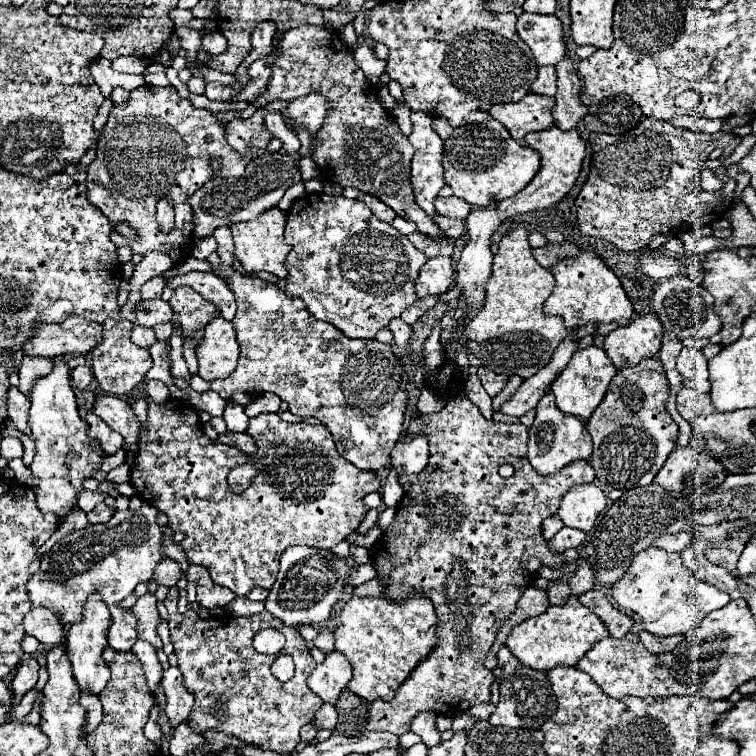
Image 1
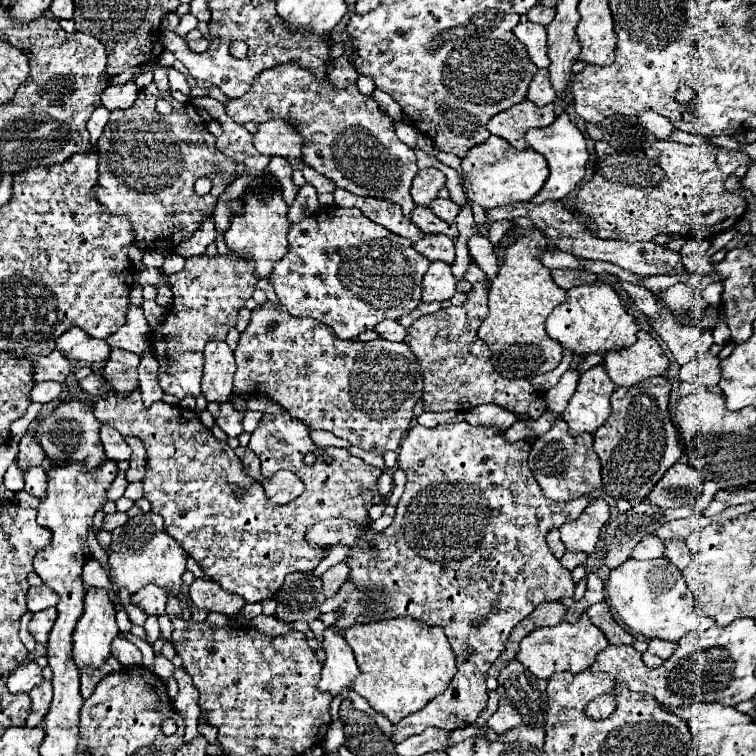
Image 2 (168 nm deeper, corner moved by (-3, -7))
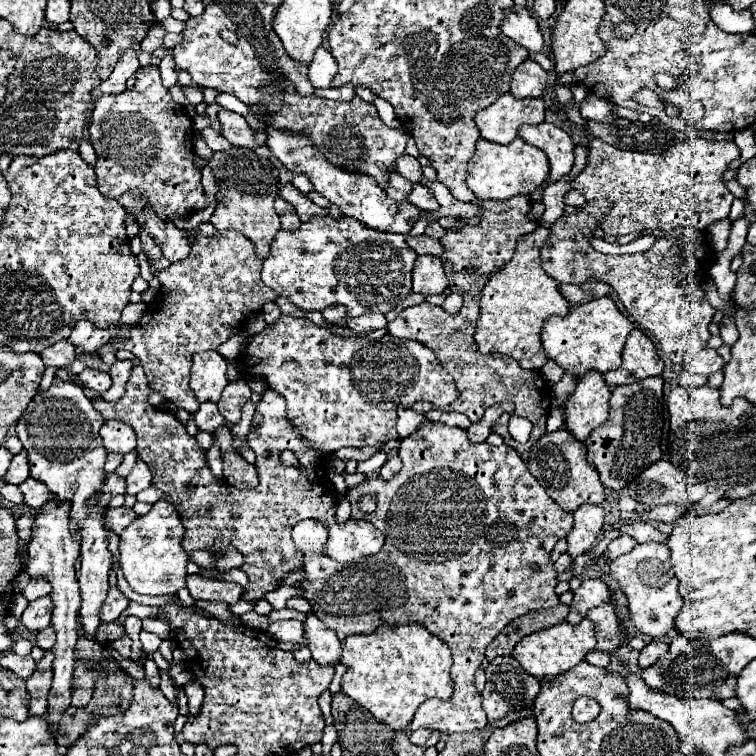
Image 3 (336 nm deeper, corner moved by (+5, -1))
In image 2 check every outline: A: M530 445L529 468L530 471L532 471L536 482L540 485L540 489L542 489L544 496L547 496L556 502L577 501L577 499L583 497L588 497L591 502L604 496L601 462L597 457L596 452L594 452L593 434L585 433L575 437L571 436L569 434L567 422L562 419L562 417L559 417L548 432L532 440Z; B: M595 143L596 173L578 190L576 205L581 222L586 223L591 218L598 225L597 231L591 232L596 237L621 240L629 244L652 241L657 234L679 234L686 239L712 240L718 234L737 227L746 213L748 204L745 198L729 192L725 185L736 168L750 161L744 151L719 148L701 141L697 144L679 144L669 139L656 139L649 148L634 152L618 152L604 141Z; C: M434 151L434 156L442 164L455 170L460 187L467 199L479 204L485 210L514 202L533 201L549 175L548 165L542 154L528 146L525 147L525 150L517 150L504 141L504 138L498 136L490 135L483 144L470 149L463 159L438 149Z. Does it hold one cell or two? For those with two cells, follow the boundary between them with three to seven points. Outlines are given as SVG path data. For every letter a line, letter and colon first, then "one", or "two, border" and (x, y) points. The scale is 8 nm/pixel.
A: one
B: one
C: two, border (461, 159), (460, 164), (464, 174), (463, 186), (466, 190), (466, 195)

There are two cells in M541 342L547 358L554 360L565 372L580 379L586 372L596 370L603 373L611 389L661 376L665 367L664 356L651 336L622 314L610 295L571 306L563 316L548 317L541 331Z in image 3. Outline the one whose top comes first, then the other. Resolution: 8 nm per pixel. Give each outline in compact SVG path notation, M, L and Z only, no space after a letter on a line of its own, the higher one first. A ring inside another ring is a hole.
M610 295L602 296L602 298L595 298L570 307L568 314L563 316L553 315L544 321L541 331L541 342L546 352L547 358L556 362L556 364L563 368L565 372L569 372L573 377L580 379L586 372L596 370L600 373L605 373L610 370L617 370L621 366L621 352L624 348L626 340L630 332L637 328L629 317L622 314L616 307L616 303Z
M637 326L628 336L621 352L621 366L603 373L611 389L615 386L633 384L644 378L661 376L664 371L664 356L660 354L651 336Z

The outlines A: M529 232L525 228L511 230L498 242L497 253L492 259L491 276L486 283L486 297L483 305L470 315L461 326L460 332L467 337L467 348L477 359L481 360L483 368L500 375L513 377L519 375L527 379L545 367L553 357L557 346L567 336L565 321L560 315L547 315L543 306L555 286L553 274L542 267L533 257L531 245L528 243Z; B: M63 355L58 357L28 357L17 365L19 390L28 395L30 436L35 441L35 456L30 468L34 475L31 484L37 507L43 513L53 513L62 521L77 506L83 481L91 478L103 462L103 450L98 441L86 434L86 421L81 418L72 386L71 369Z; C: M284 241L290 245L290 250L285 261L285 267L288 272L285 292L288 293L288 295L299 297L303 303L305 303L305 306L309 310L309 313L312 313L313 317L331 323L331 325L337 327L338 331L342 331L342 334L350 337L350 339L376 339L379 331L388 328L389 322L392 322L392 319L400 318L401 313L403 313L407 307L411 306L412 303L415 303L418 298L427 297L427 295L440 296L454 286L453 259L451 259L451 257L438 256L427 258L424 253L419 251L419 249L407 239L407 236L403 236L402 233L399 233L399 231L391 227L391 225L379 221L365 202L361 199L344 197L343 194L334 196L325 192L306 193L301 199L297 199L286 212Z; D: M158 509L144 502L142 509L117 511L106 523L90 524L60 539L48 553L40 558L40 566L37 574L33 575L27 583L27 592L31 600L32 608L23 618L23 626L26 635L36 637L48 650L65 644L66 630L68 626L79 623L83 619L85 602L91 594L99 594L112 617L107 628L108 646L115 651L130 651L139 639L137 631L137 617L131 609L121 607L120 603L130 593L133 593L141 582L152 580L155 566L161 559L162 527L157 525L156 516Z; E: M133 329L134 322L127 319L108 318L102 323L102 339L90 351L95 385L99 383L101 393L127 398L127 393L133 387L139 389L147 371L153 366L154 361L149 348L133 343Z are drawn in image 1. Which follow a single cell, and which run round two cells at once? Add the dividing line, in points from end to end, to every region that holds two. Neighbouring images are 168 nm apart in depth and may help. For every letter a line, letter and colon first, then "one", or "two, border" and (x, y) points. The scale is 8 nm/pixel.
A: one
B: two, border (52, 358), (51, 369), (47, 374), (41, 375), (33, 381), (29, 387), (28, 394)
C: two, border (428, 258), (418, 270), (414, 280), (415, 294), (418, 297)
D: two, border (32, 608), (42, 606), (50, 610), (56, 616), (57, 621), (66, 627)
E: one

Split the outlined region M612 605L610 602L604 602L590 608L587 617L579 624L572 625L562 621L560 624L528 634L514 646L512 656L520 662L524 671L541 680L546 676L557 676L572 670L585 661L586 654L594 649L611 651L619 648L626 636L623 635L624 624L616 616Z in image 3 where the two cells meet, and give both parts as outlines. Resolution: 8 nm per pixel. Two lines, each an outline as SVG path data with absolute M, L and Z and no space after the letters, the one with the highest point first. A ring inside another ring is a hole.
M604 602L594 608L590 608L587 617L595 625L597 643L596 650L611 651L623 645L626 636L623 635L624 624L614 612L614 606L610 602Z
M585 617L576 625L562 621L560 624L528 634L514 646L512 656L520 662L524 671L541 680L546 676L565 674L580 665L585 661L586 654L595 649L596 643L595 625Z

